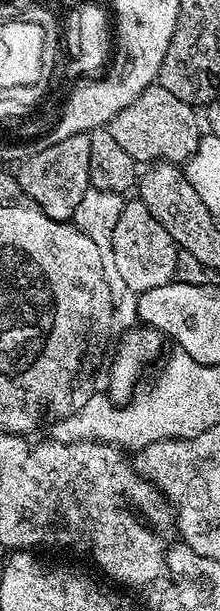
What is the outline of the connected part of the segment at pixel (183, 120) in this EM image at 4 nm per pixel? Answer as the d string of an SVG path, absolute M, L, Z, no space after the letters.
M157 84L140 92L124 112L116 112L116 116L108 124L112 137L120 143L120 148L132 156L135 163L153 164L156 162L172 162L184 164L196 152L200 137L200 114L195 107L184 100L172 96L168 88Z

